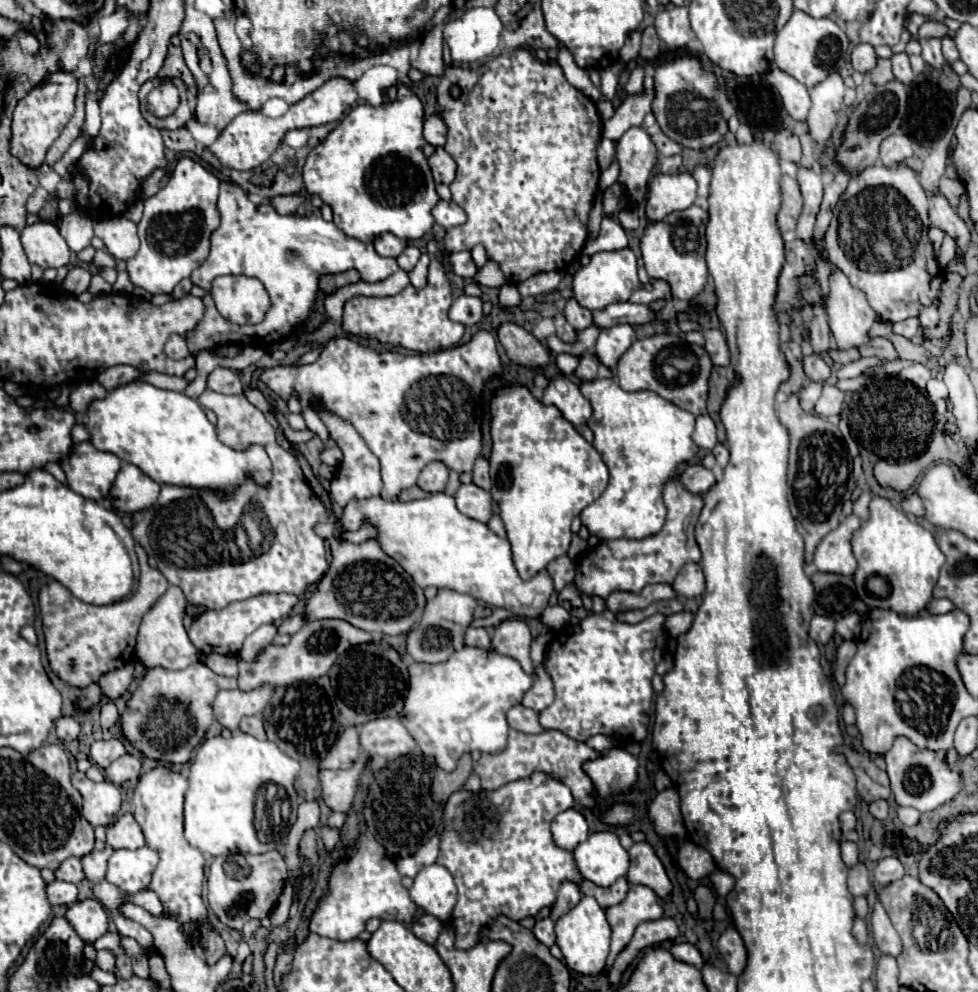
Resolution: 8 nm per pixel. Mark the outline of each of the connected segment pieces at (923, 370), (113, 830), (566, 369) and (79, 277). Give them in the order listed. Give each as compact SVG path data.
M912 364L910 368L904 368L900 374L902 374L906 380L914 382L916 386L920 386L920 388L924 388L926 382L930 380L930 376L932 376L932 372L930 372L924 364Z
M122 814L118 820L106 826L106 846L110 846L112 850L136 850L144 844L144 834L132 814Z
M558 354L556 356L556 364L558 364L558 368L560 368L560 372L564 376L572 376L576 366L578 366L578 358L576 356L568 356L568 354Z
M74 266L68 272L66 280L62 282L62 288L72 296L80 296L82 292L88 290L88 286L90 286L90 272L86 268L82 268L82 266Z

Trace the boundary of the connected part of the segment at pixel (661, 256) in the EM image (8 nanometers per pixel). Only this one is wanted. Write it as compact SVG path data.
M690 206L688 210L668 214L660 222L648 222L644 228L640 248L648 276L666 280L672 286L672 296L678 300L692 300L706 284L706 222L708 212L704 212L700 206Z

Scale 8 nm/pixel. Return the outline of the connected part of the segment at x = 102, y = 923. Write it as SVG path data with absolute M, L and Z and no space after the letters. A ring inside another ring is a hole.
M94 898L84 902L74 902L72 906L68 906L64 918L70 922L76 934L90 944L108 932L108 912Z

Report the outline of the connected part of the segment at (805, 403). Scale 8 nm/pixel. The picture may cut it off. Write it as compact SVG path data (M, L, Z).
M810 382L810 384L806 384L806 386L800 390L800 394L798 394L802 410L814 412L814 404L816 404L816 400L820 398L820 392L822 392L822 384L820 384L820 382Z

